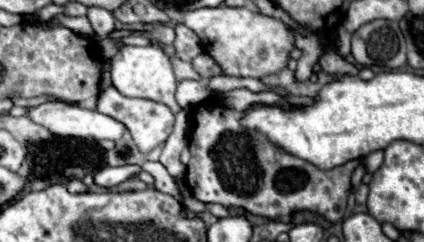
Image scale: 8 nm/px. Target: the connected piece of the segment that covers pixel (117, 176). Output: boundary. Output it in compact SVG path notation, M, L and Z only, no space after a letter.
M108 166L94 174L94 184L102 186L102 188L112 188L136 172L140 172L140 166L116 166L116 168Z

